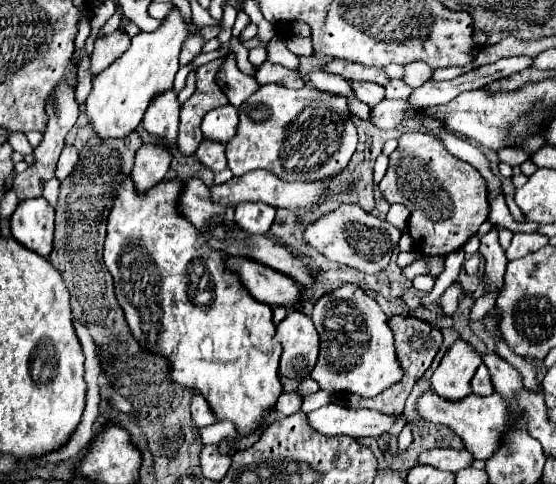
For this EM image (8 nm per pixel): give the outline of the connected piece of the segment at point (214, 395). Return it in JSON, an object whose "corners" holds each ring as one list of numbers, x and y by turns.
{"corners":[[125,177,109,213,103,261,113,275,117,301,139,345,167,357,171,363,171,379,197,389,209,401,219,421,233,421,241,433,249,433,261,425,263,413,281,395,277,375,281,345,275,341,273,313,267,303,247,293,237,273,225,269,225,255,209,247,201,239,201,233,177,215,177,191,181,191,179,177,161,181,145,193,139,193,131,177]]}

